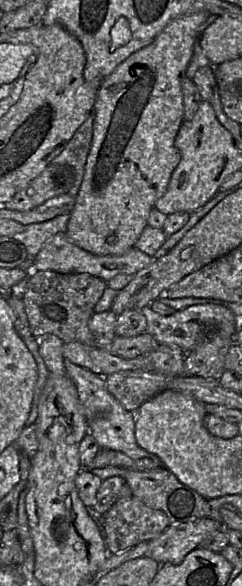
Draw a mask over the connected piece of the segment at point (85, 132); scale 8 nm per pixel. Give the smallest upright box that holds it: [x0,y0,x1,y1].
[51,111,95,195]

